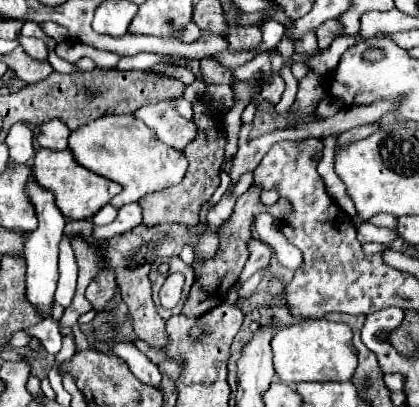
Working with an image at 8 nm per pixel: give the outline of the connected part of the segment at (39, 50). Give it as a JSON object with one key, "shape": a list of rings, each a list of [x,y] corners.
{"shape":[[[20,37],[18,41],[30,57],[34,57],[34,59],[46,59],[48,57],[48,49],[46,49],[44,41],[38,41],[34,37]]]}

